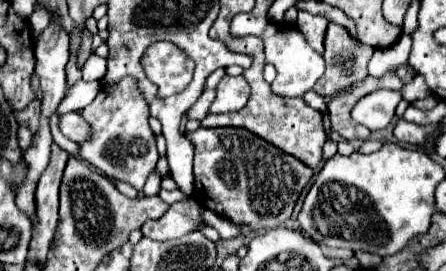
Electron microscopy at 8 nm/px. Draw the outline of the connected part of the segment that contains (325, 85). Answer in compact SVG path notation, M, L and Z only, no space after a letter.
M328 23L326 29L326 73L316 81L314 91L324 99L330 99L340 89L366 77L366 65L374 53L368 45L358 45L350 33L336 25Z

